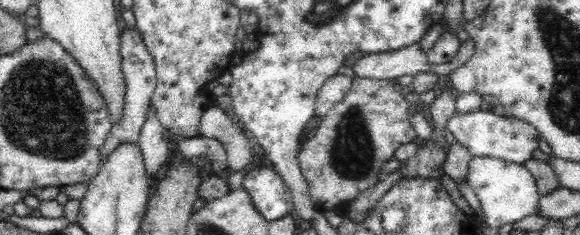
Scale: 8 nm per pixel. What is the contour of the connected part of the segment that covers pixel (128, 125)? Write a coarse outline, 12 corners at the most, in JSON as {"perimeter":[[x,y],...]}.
{"perimeter":[[136,29],[122,37],[124,119],[100,147],[102,165],[136,143],[158,87],[156,63]]}

